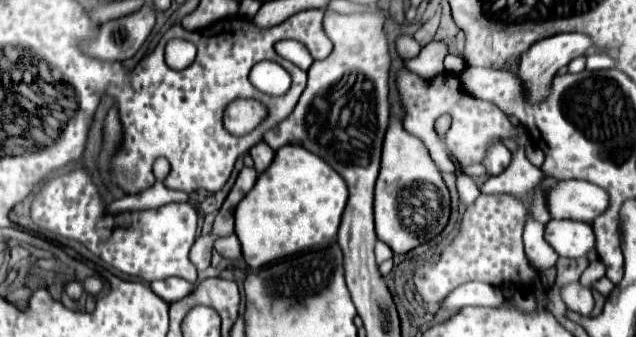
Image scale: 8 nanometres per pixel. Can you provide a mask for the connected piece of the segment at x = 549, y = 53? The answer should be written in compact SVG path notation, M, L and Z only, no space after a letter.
M566 32L566 34L556 34L556 36L550 36L550 38L544 38L540 42L534 42L530 46L530 50L524 52L524 56L520 58L520 64L518 64L518 78L522 82L522 88L524 88L524 98L532 104L538 104L542 102L544 98L550 96L548 90L552 90L552 78L556 76L556 72L570 64L574 58L578 56L584 56L586 50L592 46L592 40L584 34L578 34L578 32Z

